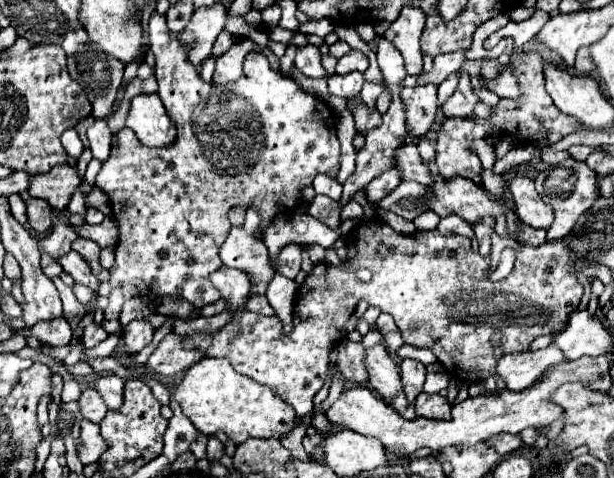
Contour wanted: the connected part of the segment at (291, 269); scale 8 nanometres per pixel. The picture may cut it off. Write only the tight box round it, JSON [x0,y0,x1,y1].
[274,243,302,279]

